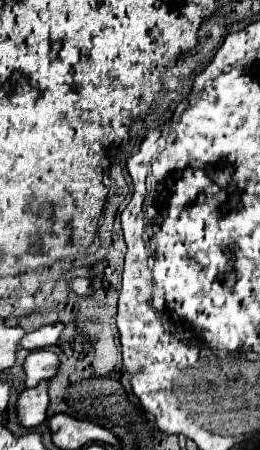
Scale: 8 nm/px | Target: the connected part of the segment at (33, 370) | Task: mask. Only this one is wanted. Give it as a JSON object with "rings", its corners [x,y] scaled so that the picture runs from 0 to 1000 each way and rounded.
{"rings":[[[142,778],[119,782],[96,804],[88,804],[88,827],[96,827],[96,858],[127,862],[142,858],[158,844],[188,844],[196,836],[212,836],[227,818],[227,796],[188,782],[188,778]]]}

